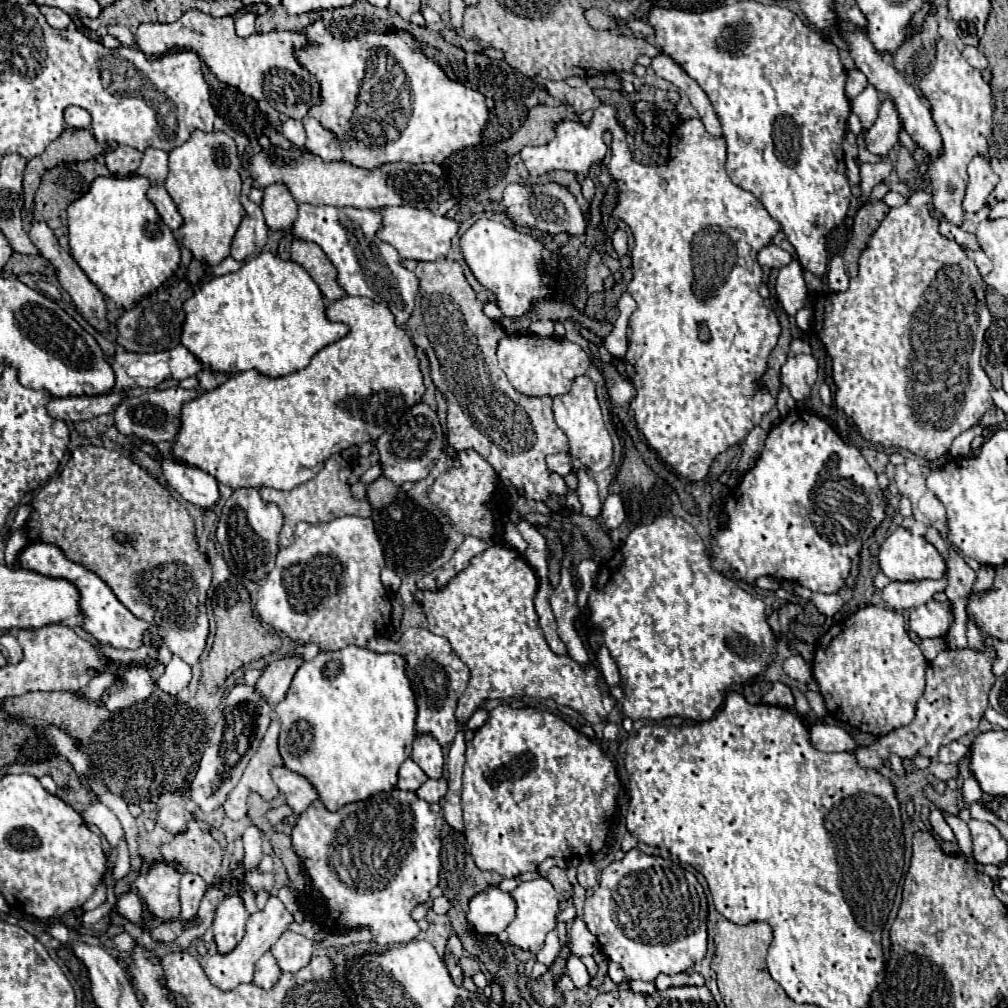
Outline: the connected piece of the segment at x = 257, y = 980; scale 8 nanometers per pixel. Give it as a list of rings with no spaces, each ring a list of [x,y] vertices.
[[[264,953],[258,961],[256,961],[256,969],[254,969],[254,985],[262,987],[262,989],[270,989],[278,979],[280,979],[282,971],[276,967],[276,959],[272,959],[272,953]]]

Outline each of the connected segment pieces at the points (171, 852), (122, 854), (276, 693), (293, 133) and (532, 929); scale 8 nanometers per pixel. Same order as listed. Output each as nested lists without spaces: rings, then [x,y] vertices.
[[[196,819],[188,823],[188,829],[184,833],[178,833],[170,843],[164,843],[160,847],[160,853],[168,863],[174,861],[184,871],[202,875],[208,885],[214,883],[224,857],[222,847],[212,839],[210,833],[200,831]]]
[[[120,837],[116,851],[118,851],[118,859],[114,863],[114,879],[120,881],[130,871],[130,851],[128,851],[128,845],[126,845],[126,837]]]
[[[288,657],[286,661],[272,661],[268,669],[262,673],[260,681],[256,683],[256,689],[260,691],[262,699],[268,701],[270,705],[280,703],[286,691],[290,689],[292,677],[300,665],[302,665],[302,659],[298,657]]]
[[[288,119],[284,121],[282,125],[282,133],[286,139],[290,139],[290,143],[294,147],[304,147],[304,141],[306,141],[306,133],[304,133],[304,125],[302,121],[296,121],[296,119]]]
[[[538,877],[532,881],[518,883],[518,887],[512,891],[512,897],[516,901],[516,917],[506,927],[508,943],[514,947],[520,947],[520,949],[526,949],[530,953],[538,953],[544,947],[546,933],[556,927],[556,915],[560,911],[560,907],[558,907],[560,901],[556,897],[556,891],[548,879]]]

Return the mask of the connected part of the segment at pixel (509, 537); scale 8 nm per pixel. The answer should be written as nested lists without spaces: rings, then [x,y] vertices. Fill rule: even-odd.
[[[504,525],[504,543],[506,545],[510,545],[510,547],[514,547],[516,551],[520,551],[520,553],[524,553],[526,551],[526,541],[520,537],[520,533],[518,533],[518,529],[514,527],[514,525]]]

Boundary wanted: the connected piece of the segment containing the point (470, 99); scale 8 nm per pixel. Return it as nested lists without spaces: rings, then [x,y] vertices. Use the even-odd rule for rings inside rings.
[[[316,21],[306,27],[304,35],[316,45],[296,51],[296,57],[300,59],[300,65],[316,75],[322,97],[322,103],[312,107],[308,117],[318,119],[324,127],[336,131],[336,135],[344,139],[344,159],[348,159],[348,163],[356,163],[358,167],[378,167],[394,161],[442,163],[450,153],[480,143],[482,129],[488,121],[484,95],[462,83],[450,81],[446,73],[420,51],[420,43],[408,35],[408,31],[386,35],[368,33],[350,41],[338,41],[322,21]]]

